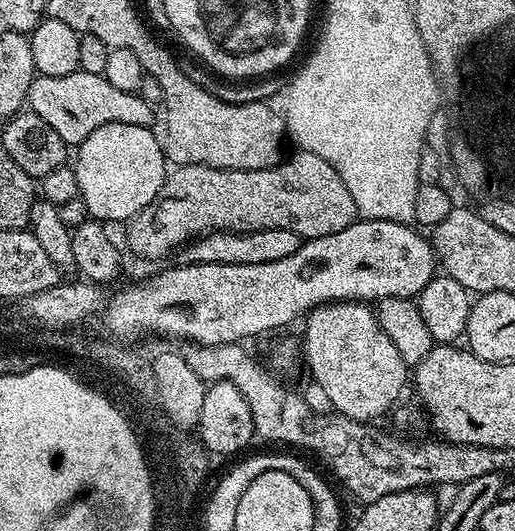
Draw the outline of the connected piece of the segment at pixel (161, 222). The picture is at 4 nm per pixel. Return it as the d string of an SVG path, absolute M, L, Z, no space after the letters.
M300 149L292 153L294 155L290 159L288 156L275 167L254 171L228 171L204 167L198 163L170 170L161 186L160 195L155 196L138 215L128 220L130 249L141 259L165 259L202 235L212 235L219 231L240 233L259 229L291 229L302 240L306 240L339 233L339 229L347 229L347 225L358 222L355 200L351 198L347 185L343 185L343 177L331 169L329 162L323 157L315 157L315 153Z

